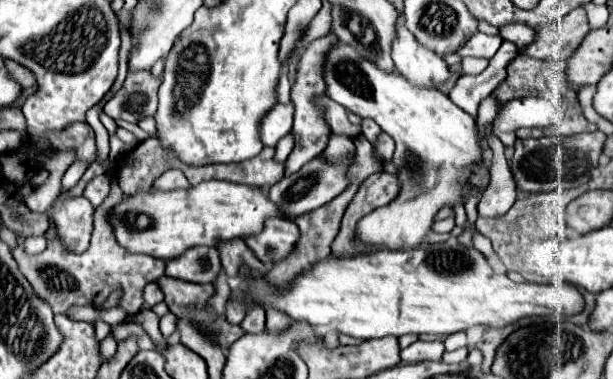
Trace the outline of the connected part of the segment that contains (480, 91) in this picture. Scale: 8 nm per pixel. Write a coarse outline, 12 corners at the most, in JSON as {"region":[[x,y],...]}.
{"region":[[503,41],[479,75],[463,75],[449,99],[471,117],[505,79],[517,47]]}

